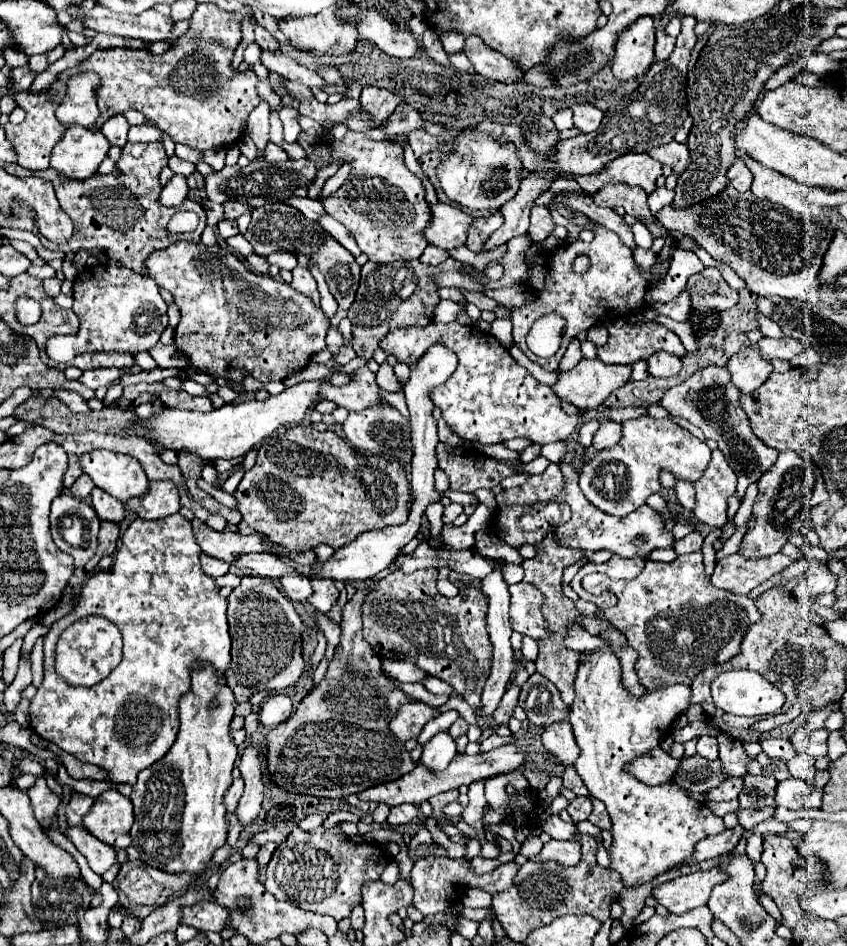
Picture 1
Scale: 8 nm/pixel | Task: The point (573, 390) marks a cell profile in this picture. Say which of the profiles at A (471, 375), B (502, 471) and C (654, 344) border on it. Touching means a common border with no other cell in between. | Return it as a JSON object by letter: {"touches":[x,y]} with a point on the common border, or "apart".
{"A":{"touches":[555,393]},"B":"apart","C":{"touches":[613,363]}}

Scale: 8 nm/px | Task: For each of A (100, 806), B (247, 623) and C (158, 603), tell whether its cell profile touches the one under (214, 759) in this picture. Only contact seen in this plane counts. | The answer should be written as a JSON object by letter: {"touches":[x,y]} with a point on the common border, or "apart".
{"A":{"touches":[133,819]},"B":{"touches":[231,692]},"C":{"touches":[178,714]}}

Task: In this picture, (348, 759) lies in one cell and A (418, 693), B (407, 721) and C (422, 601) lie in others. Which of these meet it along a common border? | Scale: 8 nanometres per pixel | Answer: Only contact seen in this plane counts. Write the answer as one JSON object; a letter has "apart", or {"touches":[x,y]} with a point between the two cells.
{"A":{"touches":[398,688]},"B":{"touches":[391,717]},"C":{"touches":[362,623]}}

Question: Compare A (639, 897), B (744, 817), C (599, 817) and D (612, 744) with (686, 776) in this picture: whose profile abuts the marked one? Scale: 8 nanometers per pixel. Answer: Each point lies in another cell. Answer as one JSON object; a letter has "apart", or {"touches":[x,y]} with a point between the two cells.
{"A":"apart","B":"apart","C":"apart","D":{"touches":[682,787]}}

